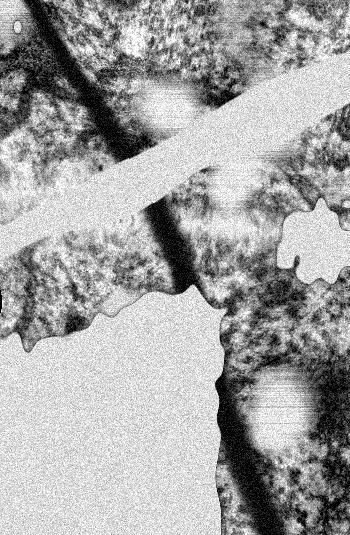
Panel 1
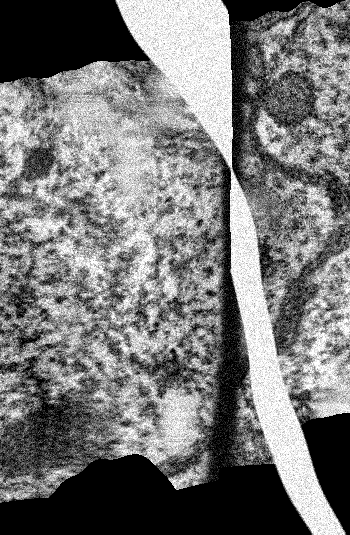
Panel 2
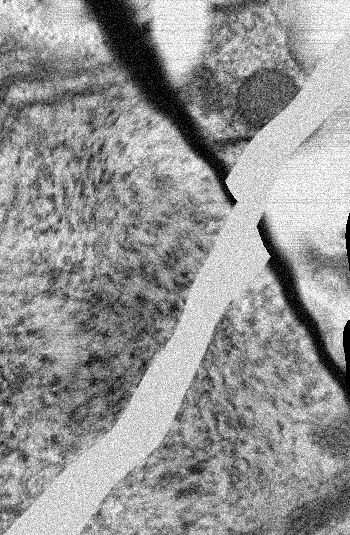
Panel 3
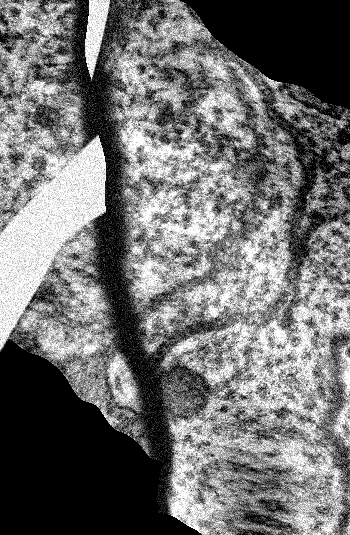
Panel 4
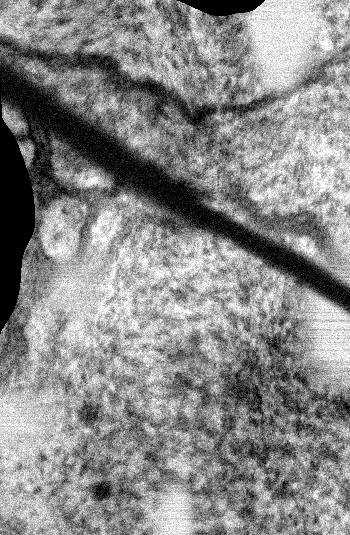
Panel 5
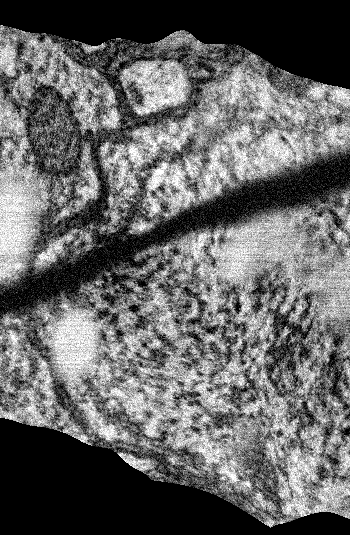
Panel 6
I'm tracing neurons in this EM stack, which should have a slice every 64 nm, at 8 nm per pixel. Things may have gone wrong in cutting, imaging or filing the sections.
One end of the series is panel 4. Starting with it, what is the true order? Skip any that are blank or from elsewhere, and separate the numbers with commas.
4, 1, 2, 5, 6, 3

